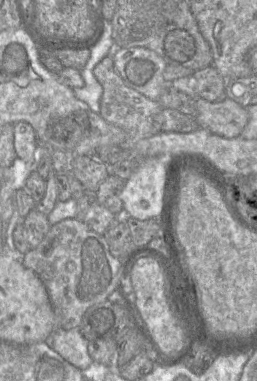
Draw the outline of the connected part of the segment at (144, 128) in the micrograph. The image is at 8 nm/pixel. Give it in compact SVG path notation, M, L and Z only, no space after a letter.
M114 50L104 57L93 70L94 76L103 89L99 115L108 123L123 129L127 133L125 146L120 147L128 147L128 145L133 145L141 139L159 133L159 128L156 126L156 115L162 107L159 102L144 96L124 83L114 68L113 56Z

